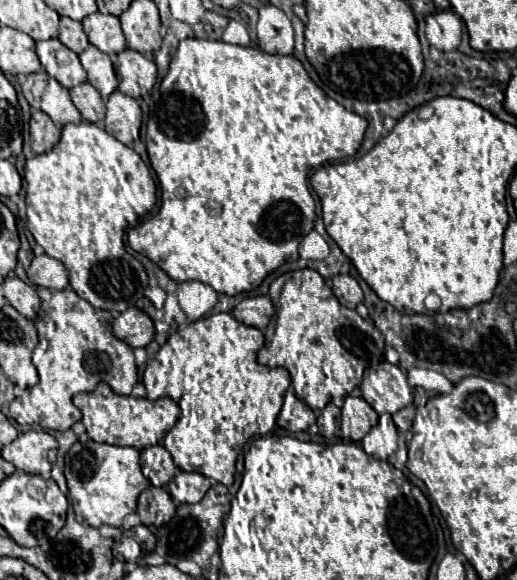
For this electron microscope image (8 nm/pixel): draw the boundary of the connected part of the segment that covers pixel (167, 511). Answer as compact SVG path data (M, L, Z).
M149 486L139 496L137 514L145 526L159 528L175 516L175 504L165 488Z

